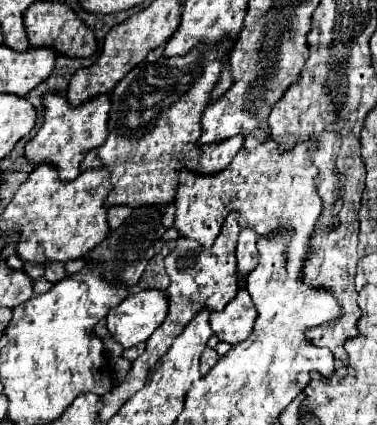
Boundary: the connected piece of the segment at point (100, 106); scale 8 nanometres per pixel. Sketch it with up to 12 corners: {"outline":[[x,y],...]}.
{"outline":[[43,97],[45,121],[25,159],[53,165],[61,181],[79,175],[87,151],[107,139],[111,101],[69,107]]}

